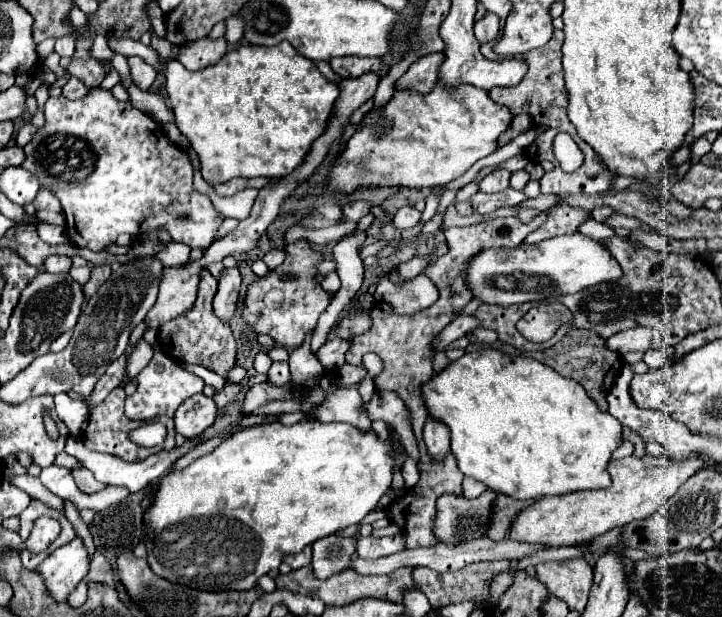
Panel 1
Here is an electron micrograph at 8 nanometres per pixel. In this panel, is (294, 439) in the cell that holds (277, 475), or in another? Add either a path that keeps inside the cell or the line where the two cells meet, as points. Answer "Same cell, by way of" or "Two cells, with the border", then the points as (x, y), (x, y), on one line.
Same cell, by way of (309, 447)

